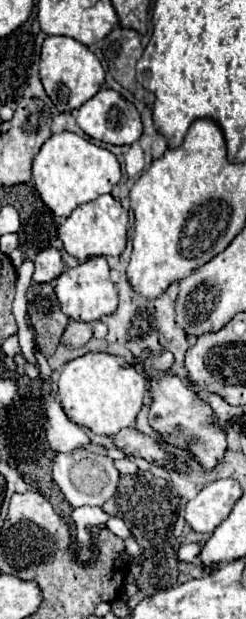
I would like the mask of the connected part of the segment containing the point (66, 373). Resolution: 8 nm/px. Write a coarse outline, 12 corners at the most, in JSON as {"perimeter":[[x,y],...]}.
{"perimeter":[[86,353],[58,375],[70,421],[96,435],[132,427],[146,375]]}

